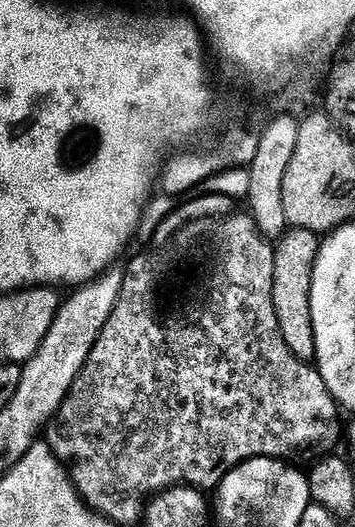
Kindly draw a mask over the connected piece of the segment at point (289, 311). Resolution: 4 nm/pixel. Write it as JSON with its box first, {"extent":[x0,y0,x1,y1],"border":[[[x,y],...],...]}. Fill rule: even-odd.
{"extent":[273,229,322,363],"border":[[[286,229],[273,251],[273,303],[279,320],[279,332],[301,362],[312,363],[317,357],[315,324],[311,320],[311,284],[313,266],[321,251],[322,239],[310,230]]]}

